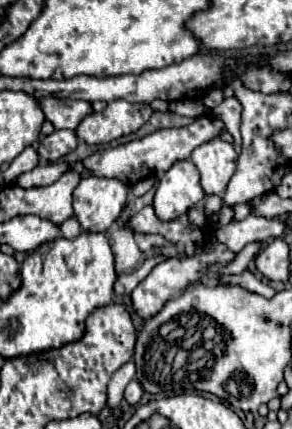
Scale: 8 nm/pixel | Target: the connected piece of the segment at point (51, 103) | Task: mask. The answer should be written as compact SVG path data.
M45 97L39 103L45 113L45 119L49 119L55 129L75 129L85 115L93 113L93 107L87 101Z

